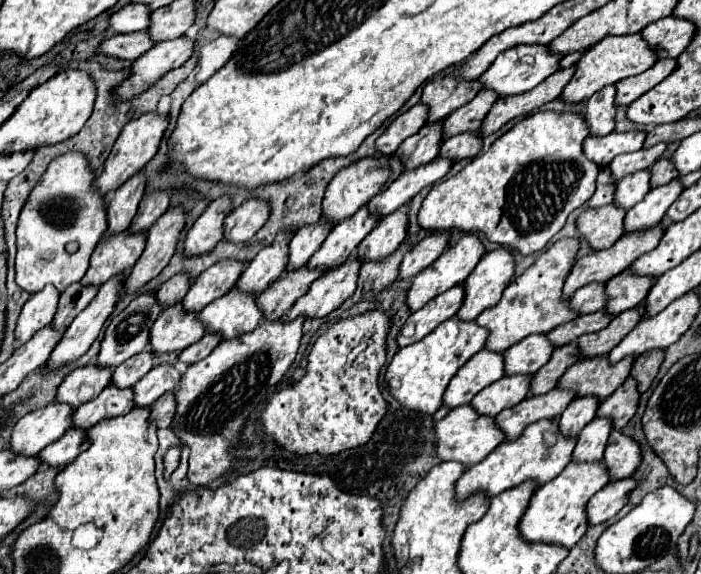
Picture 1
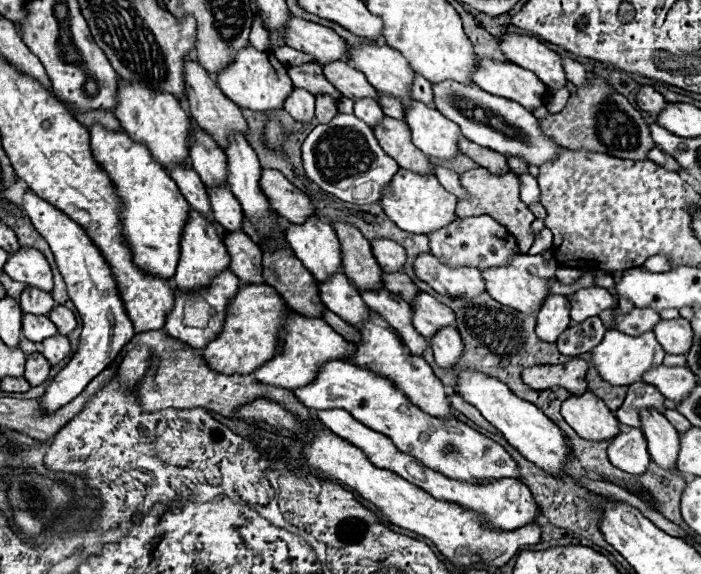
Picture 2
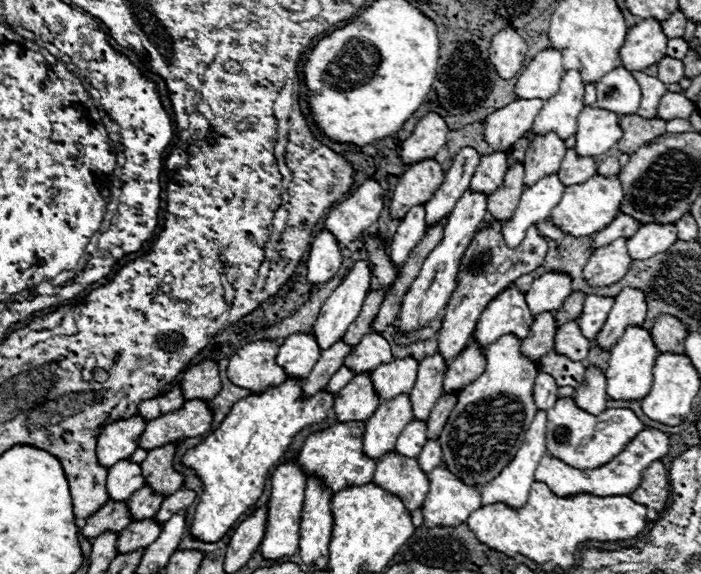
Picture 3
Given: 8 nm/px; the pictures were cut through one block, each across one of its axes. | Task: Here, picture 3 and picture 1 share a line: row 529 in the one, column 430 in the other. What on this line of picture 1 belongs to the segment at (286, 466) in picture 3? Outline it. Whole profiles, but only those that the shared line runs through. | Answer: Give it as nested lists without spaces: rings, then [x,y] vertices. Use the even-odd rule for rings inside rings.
[[[468,234],[468,236],[460,238],[460,242],[458,242],[456,246],[448,248],[432,266],[428,266],[426,270],[422,270],[422,272],[414,278],[412,288],[408,290],[408,296],[406,296],[406,306],[410,308],[410,312],[420,310],[426,302],[430,302],[434,296],[442,294],[442,292],[446,292],[448,288],[452,288],[452,286],[456,286],[456,284],[462,284],[462,282],[470,276],[470,272],[474,270],[474,266],[476,266],[478,260],[482,258],[482,254],[484,254],[484,246],[480,244],[480,240],[478,240],[476,236]]]

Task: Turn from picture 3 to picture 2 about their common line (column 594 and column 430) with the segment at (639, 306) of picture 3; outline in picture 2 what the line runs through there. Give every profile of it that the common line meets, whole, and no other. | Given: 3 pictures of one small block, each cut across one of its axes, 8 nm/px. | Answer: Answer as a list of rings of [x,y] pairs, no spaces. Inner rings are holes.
[[[440,328],[432,338],[430,338],[430,346],[434,350],[434,358],[436,364],[442,368],[452,368],[458,364],[460,354],[464,350],[460,334],[456,328]]]

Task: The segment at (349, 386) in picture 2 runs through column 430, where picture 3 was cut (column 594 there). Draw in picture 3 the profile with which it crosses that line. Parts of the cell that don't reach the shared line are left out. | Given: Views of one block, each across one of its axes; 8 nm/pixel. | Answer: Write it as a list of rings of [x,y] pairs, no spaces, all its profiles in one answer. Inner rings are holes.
[[[560,398],[556,402],[556,406],[550,408],[546,414],[548,414],[548,424],[546,424],[548,454],[578,470],[592,470],[592,468],[598,468],[598,466],[610,462],[626,448],[626,444],[640,430],[644,430],[644,424],[628,408],[604,410],[598,416],[592,416],[592,414],[580,410],[576,406],[574,398]]]

